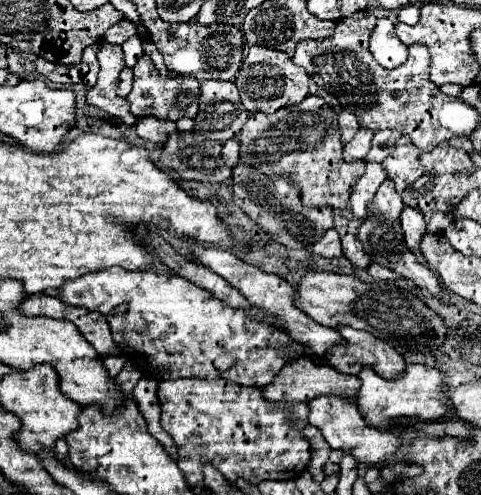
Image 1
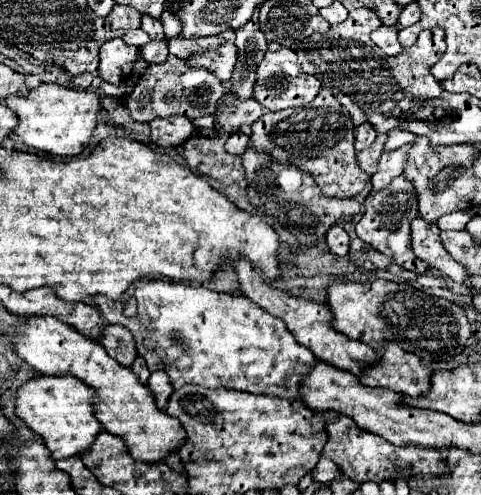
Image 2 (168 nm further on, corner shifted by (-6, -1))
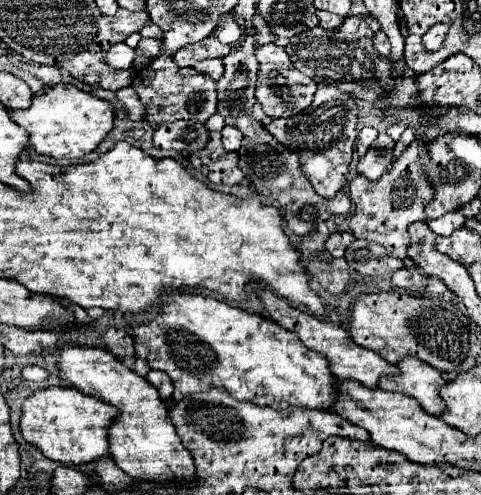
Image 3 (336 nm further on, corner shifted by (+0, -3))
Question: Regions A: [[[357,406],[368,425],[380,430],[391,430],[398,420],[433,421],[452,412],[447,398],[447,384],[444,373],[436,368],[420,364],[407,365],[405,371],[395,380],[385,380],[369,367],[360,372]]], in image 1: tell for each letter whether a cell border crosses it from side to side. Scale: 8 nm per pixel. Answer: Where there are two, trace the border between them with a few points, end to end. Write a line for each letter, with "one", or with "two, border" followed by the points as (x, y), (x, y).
A: one

